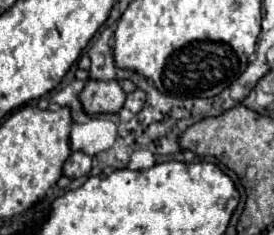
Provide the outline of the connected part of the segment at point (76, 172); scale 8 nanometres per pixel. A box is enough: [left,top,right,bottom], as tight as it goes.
[63,152,93,178]

